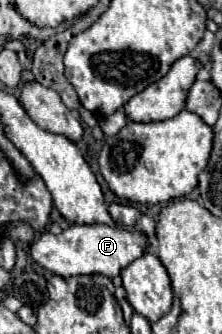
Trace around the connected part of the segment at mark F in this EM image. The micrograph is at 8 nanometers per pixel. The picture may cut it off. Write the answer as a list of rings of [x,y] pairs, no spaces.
[[[89,224],[89,226],[69,226],[59,236],[51,232],[43,232],[39,240],[31,246],[31,256],[37,264],[45,270],[59,274],[63,278],[81,276],[81,274],[103,274],[107,278],[115,278],[127,264],[135,258],[143,256],[149,246],[149,238],[135,230],[123,226],[103,226],[103,224]]]

